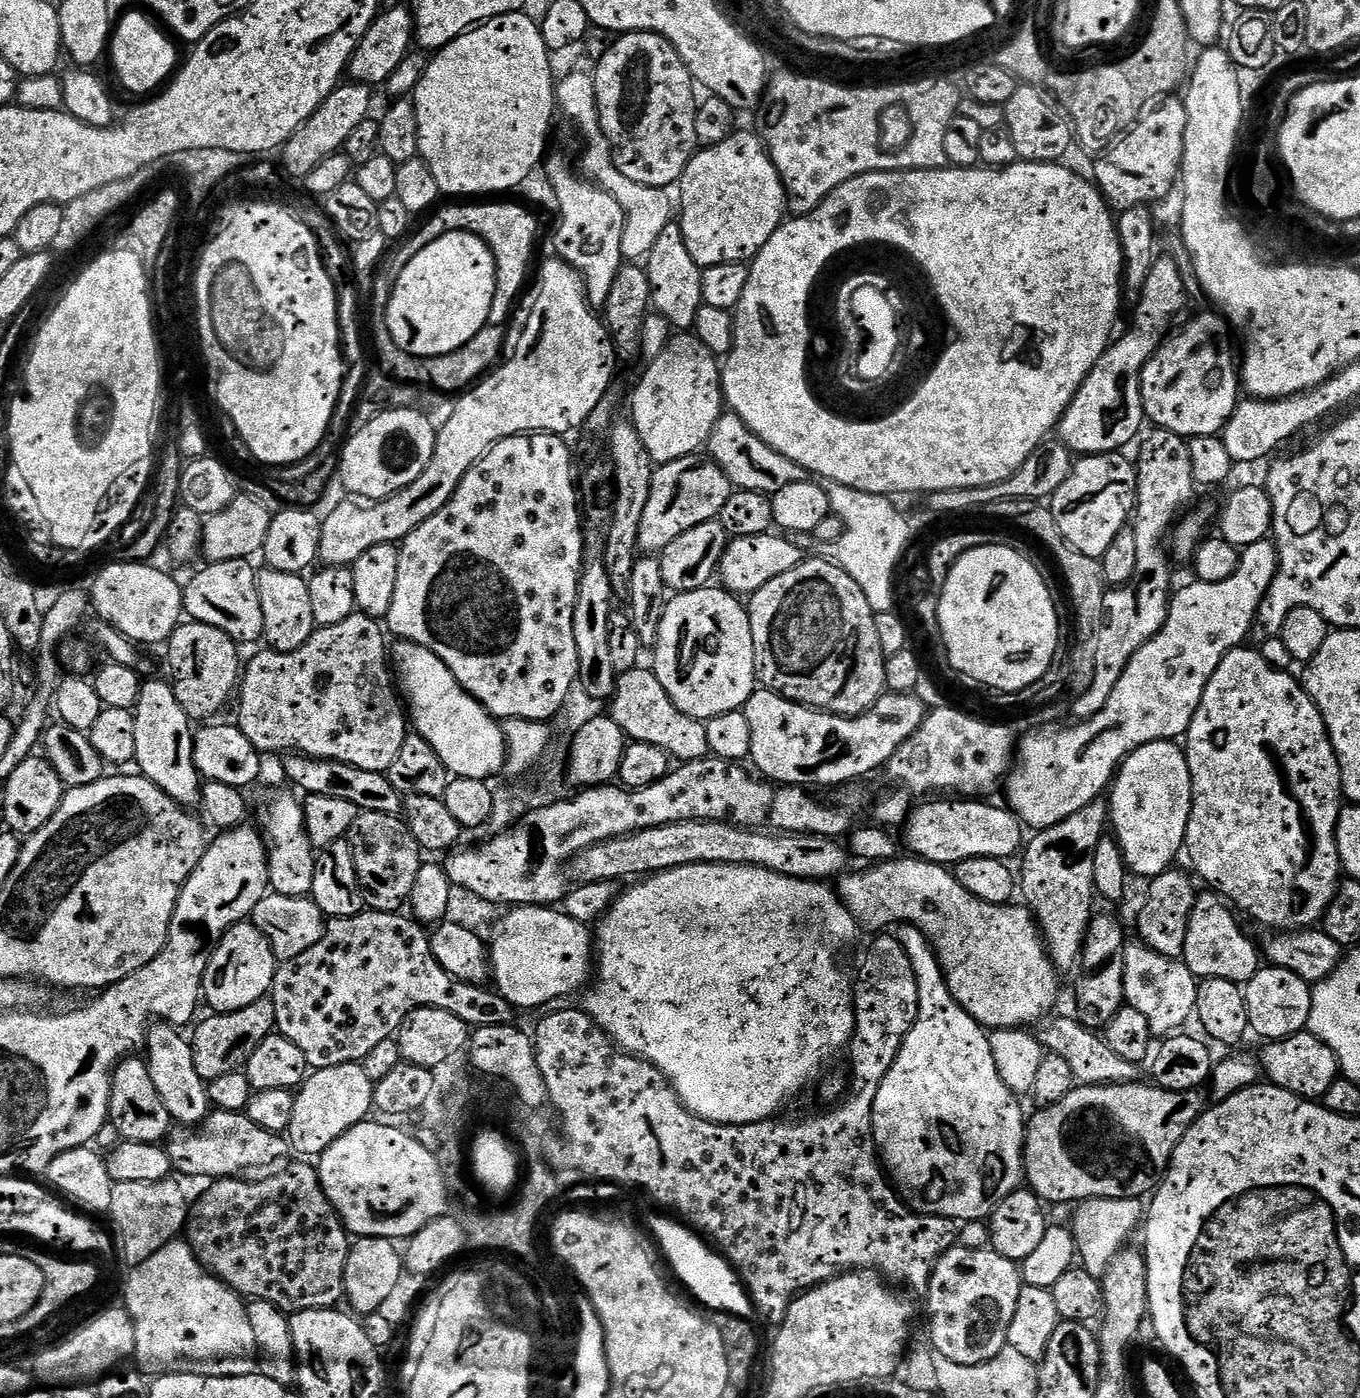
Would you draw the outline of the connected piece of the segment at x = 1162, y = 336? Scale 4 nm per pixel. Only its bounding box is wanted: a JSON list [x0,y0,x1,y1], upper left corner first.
[1058,255,1190,456]

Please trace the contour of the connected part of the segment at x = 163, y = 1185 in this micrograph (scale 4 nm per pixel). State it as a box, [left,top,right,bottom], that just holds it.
[108,1178,190,1267]

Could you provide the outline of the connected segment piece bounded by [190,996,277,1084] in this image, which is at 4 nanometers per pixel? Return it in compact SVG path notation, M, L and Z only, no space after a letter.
M264 997L236 1012L213 1013L193 1027L190 1043L194 1064L205 1083L241 1071L266 1037L275 1031L276 1015L271 997Z

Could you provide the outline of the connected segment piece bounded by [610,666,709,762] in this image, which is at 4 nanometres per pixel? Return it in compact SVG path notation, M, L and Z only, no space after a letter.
M637 666L629 672L621 672L617 675L616 689L610 701L612 720L618 722L618 726L622 726L622 730L629 741L646 742L650 746L658 746L663 752L667 752L673 761L701 760L702 757L709 755L705 721L695 720L686 714L682 714L682 710L678 710L678 706L674 706L670 694L666 694L662 682L658 682L655 671L651 667L644 667Z

